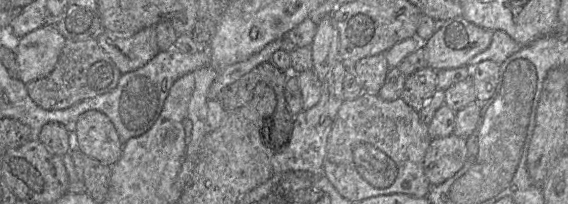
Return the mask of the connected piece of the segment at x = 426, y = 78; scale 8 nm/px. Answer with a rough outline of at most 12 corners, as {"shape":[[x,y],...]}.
{"shape":[[426,66],[406,77],[401,98],[419,112],[436,89]]}

